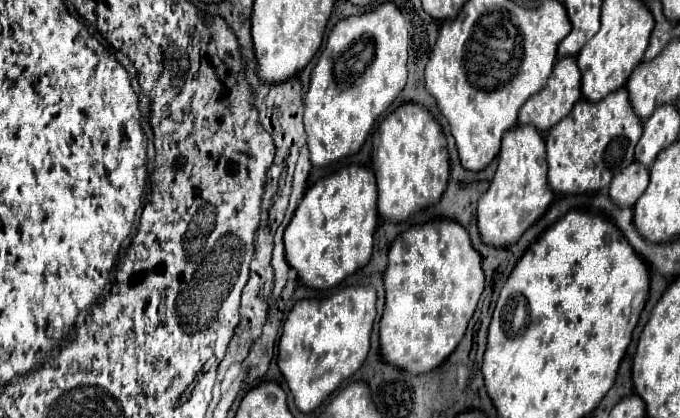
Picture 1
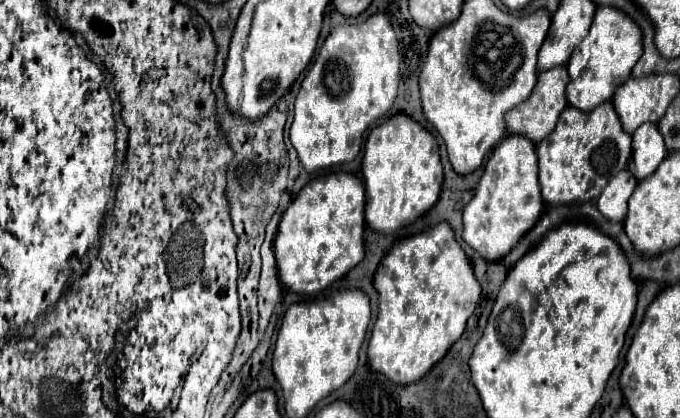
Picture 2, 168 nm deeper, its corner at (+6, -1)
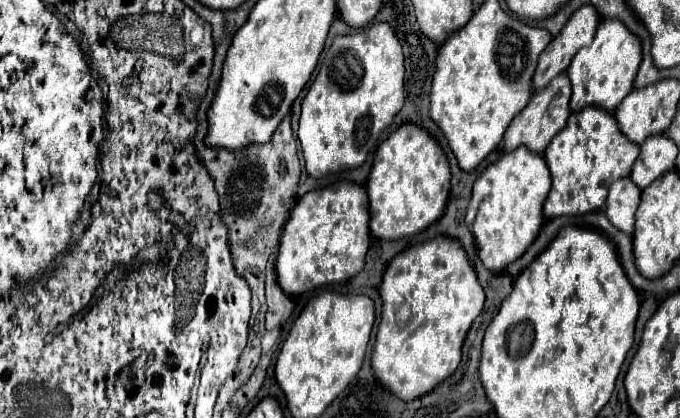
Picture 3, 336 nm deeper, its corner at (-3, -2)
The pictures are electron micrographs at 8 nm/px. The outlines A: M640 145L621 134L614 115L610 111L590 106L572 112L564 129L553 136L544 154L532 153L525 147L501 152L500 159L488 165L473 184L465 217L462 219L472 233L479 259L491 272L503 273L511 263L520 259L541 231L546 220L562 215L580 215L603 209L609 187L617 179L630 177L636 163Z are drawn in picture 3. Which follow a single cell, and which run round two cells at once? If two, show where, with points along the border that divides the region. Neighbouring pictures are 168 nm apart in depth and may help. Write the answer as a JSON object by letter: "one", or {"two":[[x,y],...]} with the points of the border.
{"A":{"two":[[542,154],[550,175],[549,189],[541,207],[541,214],[546,219]]}}

